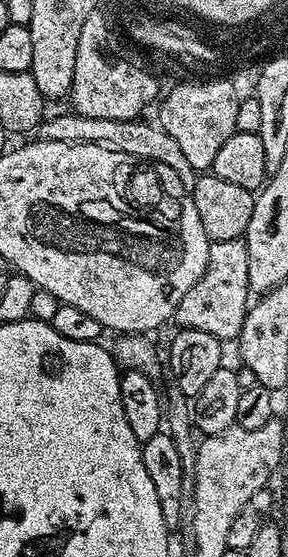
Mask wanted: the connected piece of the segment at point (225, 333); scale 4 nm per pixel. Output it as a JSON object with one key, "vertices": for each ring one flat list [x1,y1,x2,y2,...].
{"vertices":[[246,239,216,240,209,250,205,274,201,274,201,278,197,278,197,282,186,292,185,298,181,298,173,320,179,328,205,330,205,334,213,334,213,338,235,342,241,334,252,296]]}

